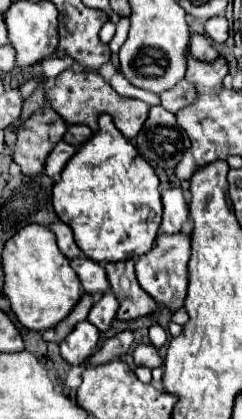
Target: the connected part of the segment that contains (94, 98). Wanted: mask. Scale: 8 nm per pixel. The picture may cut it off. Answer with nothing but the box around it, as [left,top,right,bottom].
[47,70,149,138]

